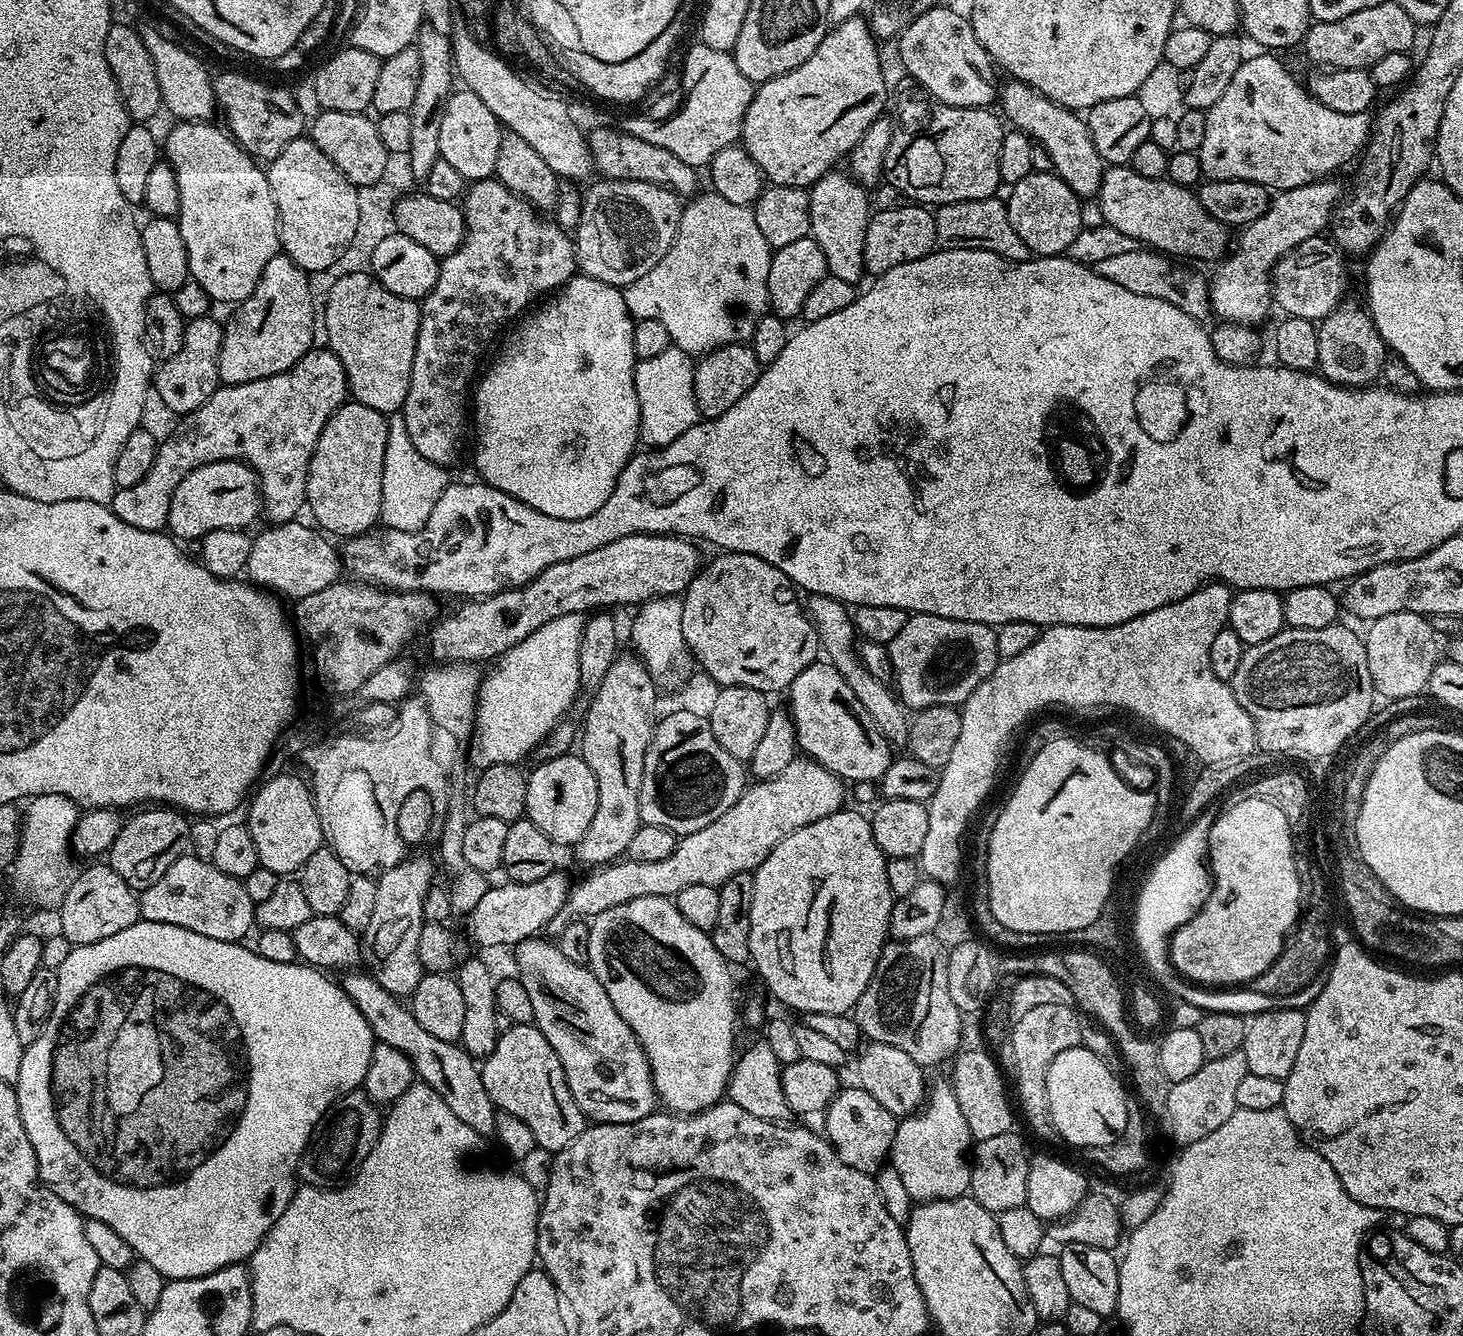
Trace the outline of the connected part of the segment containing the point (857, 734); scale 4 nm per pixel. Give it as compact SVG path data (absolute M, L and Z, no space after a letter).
M817 662L806 666L786 689L787 696L796 731L796 747L803 755L816 760L845 782L882 779L894 759L893 745L888 743L882 730L878 730L874 718L866 714L862 702L854 698L854 690L846 686L846 678L838 674L833 664Z

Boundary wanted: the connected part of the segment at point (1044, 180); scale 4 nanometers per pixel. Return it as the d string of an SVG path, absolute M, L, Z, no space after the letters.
M1055 171L1026 174L1022 182L1007 189L1006 203L1010 214L1010 226L1018 233L1018 238L1026 242L1029 253L1036 256L1059 256L1067 253L1070 242L1078 238L1086 220L1080 213L1081 197L1066 186L1066 182Z

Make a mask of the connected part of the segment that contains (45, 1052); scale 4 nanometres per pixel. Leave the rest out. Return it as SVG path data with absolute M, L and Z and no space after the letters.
M139 919L134 926L126 926L126 930L118 930L118 934L110 934L110 938L102 938L102 942L93 944L77 944L72 952L67 955L66 962L56 969L58 978L58 990L54 998L54 1010L50 1014L50 1022L46 1022L46 1030L38 1034L38 1038L32 1044L27 1045L22 1054L22 1062L18 1070L18 1078L14 1081L16 1097L18 1098L18 1110L22 1118L22 1126L26 1126L26 1138L30 1138L30 1146L34 1146L34 1158L38 1166L38 1174L42 1182L62 1202L66 1202L72 1209L89 1220L106 1222L114 1234L126 1238L130 1242L133 1253L139 1259L150 1262L154 1270L158 1270L164 1276L165 1281L185 1280L186 1278L202 1278L206 1274L214 1274L214 1270L222 1270L231 1264L244 1264L251 1261L258 1246L266 1238L266 1234L282 1218L282 1210L290 1206L292 1196L298 1187L298 1169L300 1159L306 1150L308 1140L316 1129L316 1123L326 1114L326 1110L333 1102L340 1099L348 1092L355 1092L361 1087L366 1078L366 1066L370 1066L370 1054L374 1037L366 1018L350 1002L350 998L344 993L343 987L331 980L331 975L325 974L321 969L311 967L303 962L287 964L286 962L269 962L262 958L251 947L243 948L243 943L222 942L218 938L206 938L206 934L194 934L194 930L186 930L182 926L170 926L162 922L150 922L146 919Z

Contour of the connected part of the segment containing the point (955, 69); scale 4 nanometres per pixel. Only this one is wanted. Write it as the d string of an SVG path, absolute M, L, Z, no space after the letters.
M927 8L905 23L899 37L900 64L929 96L946 106L986 108L998 100L998 83L992 59L978 42L974 26L967 15L952 8Z

